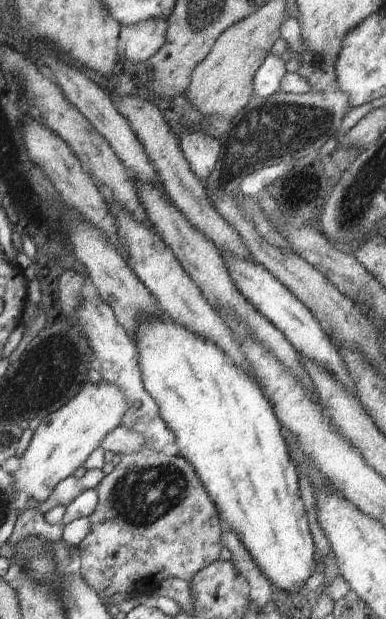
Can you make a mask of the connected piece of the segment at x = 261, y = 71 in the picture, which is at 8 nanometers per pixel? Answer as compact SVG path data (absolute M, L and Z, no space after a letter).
M269 55L253 76L253 94L255 97L267 98L280 90L281 80L285 76L284 61L279 56Z

